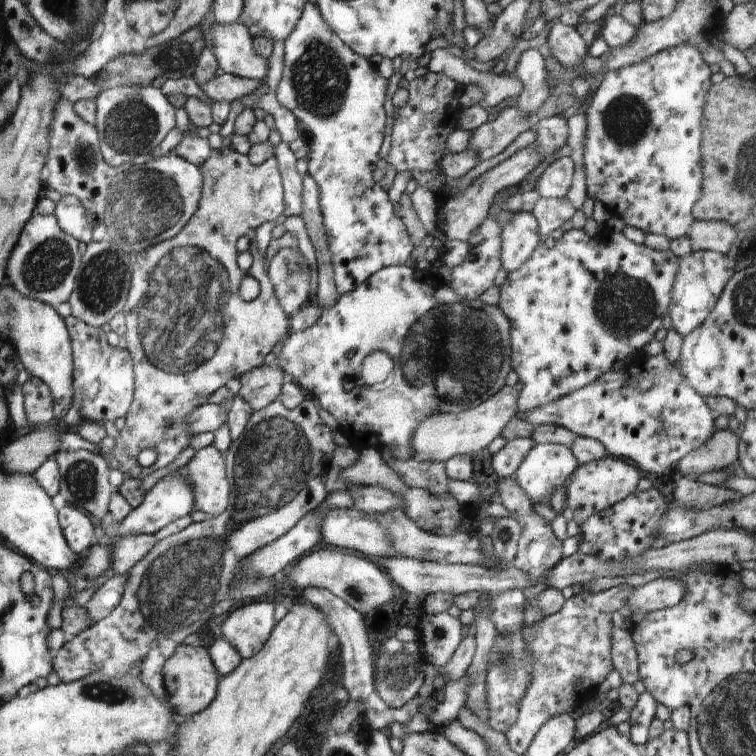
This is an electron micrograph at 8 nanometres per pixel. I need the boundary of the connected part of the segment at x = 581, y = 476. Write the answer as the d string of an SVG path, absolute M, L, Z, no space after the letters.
M606 456L582 466L578 465L569 477L571 483L567 486L565 507L572 510L573 519L580 525L592 514L607 510L632 494L640 478L638 468L616 457Z

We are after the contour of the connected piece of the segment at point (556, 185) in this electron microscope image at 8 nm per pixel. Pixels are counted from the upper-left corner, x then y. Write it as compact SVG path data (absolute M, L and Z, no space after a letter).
M570 157L556 159L538 178L536 192L542 198L566 199L572 184L574 167L574 161Z

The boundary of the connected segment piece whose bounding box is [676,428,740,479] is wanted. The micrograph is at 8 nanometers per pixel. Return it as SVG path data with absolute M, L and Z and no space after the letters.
M729 428L716 430L706 444L692 450L677 462L683 477L694 479L704 472L728 469L738 463L739 436Z

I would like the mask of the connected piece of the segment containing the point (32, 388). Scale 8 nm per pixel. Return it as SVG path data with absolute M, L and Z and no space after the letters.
M30 377L21 386L24 397L24 410L28 422L33 426L45 426L54 421L54 408L51 390L36 377Z

